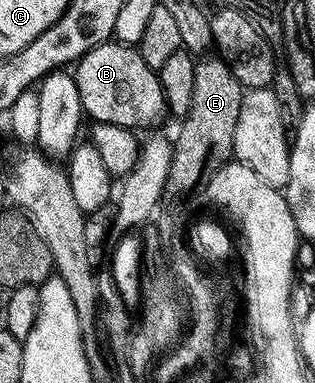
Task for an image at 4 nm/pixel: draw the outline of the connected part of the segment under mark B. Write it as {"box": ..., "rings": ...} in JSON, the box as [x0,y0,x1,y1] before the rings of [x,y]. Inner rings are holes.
{"box":[74,41,168,129],"rings":[[[108,41],[89,49],[74,64],[77,93],[81,97],[84,116],[88,120],[132,129],[155,127],[168,114],[165,93],[156,71],[145,65],[138,46]]]}

